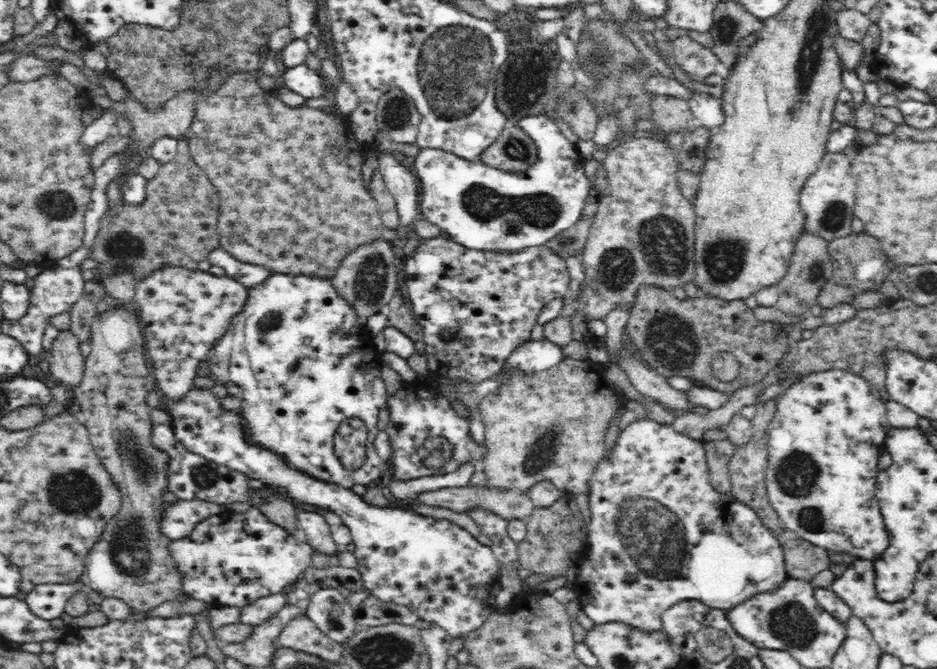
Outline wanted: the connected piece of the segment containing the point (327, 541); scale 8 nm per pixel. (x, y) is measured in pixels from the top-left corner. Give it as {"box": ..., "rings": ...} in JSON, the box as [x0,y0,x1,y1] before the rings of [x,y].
{"box":[297,511,340,554],"rings":[[[297,511],[297,517],[301,534],[300,536],[318,552],[333,554],[340,548],[333,539],[329,524],[322,512]]]}

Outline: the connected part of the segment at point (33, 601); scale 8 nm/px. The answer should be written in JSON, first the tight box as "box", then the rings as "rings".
{"box":[26,583,88,620],"rings":[[[76,583],[74,586],[36,585],[32,592],[27,594],[26,602],[37,616],[50,620],[56,619],[62,616],[65,604],[76,589],[88,591],[88,588],[80,583]]]}

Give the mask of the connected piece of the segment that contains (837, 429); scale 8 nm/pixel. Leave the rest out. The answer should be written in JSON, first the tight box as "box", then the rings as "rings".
{"box":[764,370,889,561],"rings":[[[844,370],[812,372],[802,377],[798,384],[794,384],[794,386],[788,388],[780,396],[776,414],[766,429],[767,464],[764,467],[768,498],[786,527],[796,531],[806,542],[825,550],[827,553],[836,552],[836,554],[850,556],[850,558],[855,558],[856,560],[870,561],[881,555],[886,550],[889,538],[879,502],[875,499],[875,490],[878,470],[880,470],[878,460],[880,460],[882,452],[885,451],[886,436],[888,436],[889,429],[885,403],[879,398],[878,391],[868,381],[859,376],[854,376]]]}

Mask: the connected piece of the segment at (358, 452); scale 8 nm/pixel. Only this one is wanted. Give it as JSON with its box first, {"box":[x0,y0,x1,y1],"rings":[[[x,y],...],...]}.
{"box":[334,417,368,468],"rings":[[[357,417],[344,419],[334,438],[340,462],[346,468],[358,468],[366,458],[368,426]]]}

